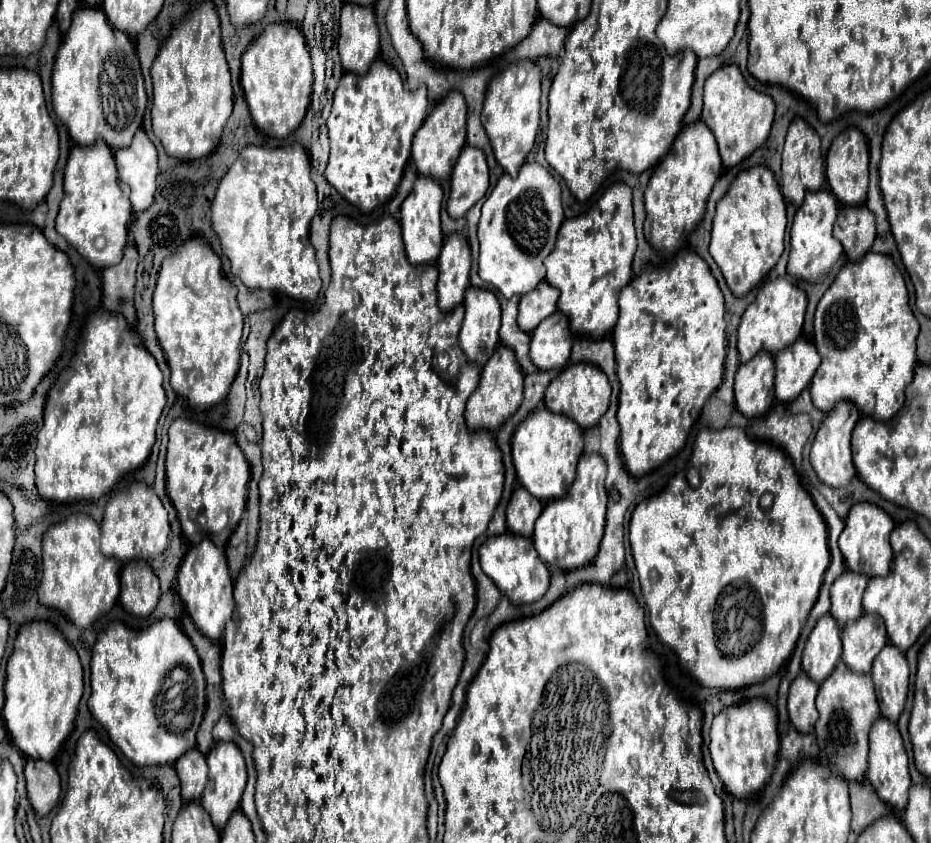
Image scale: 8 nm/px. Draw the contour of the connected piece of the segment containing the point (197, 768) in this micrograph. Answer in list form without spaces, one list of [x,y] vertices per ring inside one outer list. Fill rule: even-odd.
[[[190,749],[184,757],[180,757],[180,761],[176,761],[176,771],[182,785],[182,801],[200,801],[208,781],[208,765],[204,755],[198,749]]]

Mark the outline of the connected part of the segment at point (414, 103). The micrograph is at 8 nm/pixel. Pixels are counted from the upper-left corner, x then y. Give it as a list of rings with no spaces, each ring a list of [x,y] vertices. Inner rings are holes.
[[[376,59],[364,77],[344,73],[328,117],[330,159],[324,171],[326,181],[362,213],[372,213],[378,205],[390,201],[408,163],[412,137],[424,123],[426,105],[426,89],[406,91],[400,73],[382,59]]]

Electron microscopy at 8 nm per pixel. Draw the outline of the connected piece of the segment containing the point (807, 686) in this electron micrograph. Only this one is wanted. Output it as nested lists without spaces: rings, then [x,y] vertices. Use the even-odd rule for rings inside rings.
[[[800,673],[790,685],[788,715],[790,715],[792,725],[800,733],[812,733],[814,731],[816,693],[818,693],[818,685],[806,673]]]

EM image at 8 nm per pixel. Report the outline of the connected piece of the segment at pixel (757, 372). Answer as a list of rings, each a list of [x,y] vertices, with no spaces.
[[[758,353],[752,361],[742,363],[736,373],[734,393],[736,409],[746,417],[762,417],[774,405],[774,357]]]

